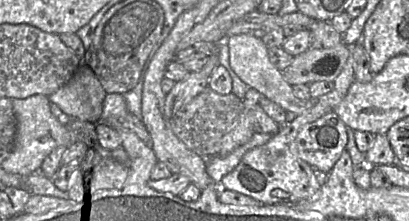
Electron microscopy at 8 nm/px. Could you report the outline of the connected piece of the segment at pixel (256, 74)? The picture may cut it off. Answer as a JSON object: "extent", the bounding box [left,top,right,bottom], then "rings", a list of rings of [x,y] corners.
{"extent":[226,34,317,115],"rings":[[[238,34],[229,36],[226,40],[229,47],[230,66],[250,88],[277,103],[286,112],[300,115],[313,107],[314,100],[317,99],[301,100],[294,95],[293,87],[284,79],[283,73],[272,64],[269,49],[262,38],[251,34]]]}

